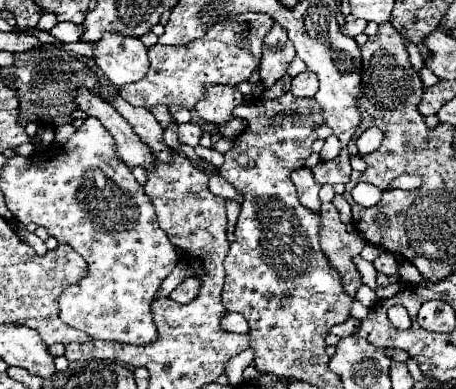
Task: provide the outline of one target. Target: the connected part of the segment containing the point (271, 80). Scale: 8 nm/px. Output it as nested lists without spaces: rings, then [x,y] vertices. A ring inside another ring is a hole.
[[[273,24],[273,28],[263,40],[263,60],[259,66],[265,88],[275,84],[287,72],[287,66],[293,58],[295,50],[287,38],[287,30],[281,28],[281,24]]]

